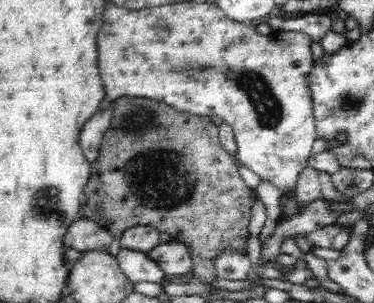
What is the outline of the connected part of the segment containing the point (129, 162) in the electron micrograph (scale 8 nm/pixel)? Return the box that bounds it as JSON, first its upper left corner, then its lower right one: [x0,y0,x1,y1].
[79,96,252,286]

